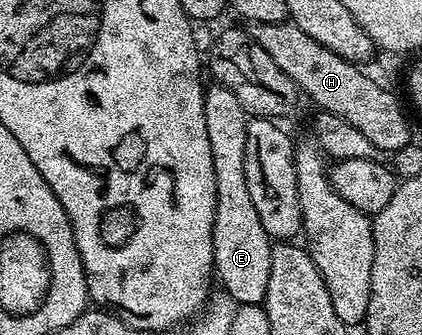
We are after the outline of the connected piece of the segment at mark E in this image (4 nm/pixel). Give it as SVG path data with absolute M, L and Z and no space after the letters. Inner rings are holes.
M215 83L204 90L204 114L206 136L210 139L210 155L214 159L214 187L216 210L214 211L214 270L219 288L237 305L263 305L266 283L270 283L270 259L272 238L266 235L258 210L250 200L246 188L246 127L250 120L234 91Z

